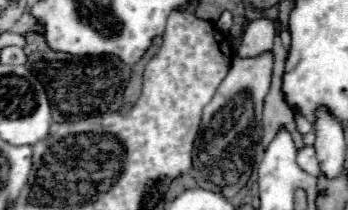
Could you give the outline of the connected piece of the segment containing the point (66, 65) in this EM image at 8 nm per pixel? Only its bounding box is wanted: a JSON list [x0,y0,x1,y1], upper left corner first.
[26,32,130,122]

